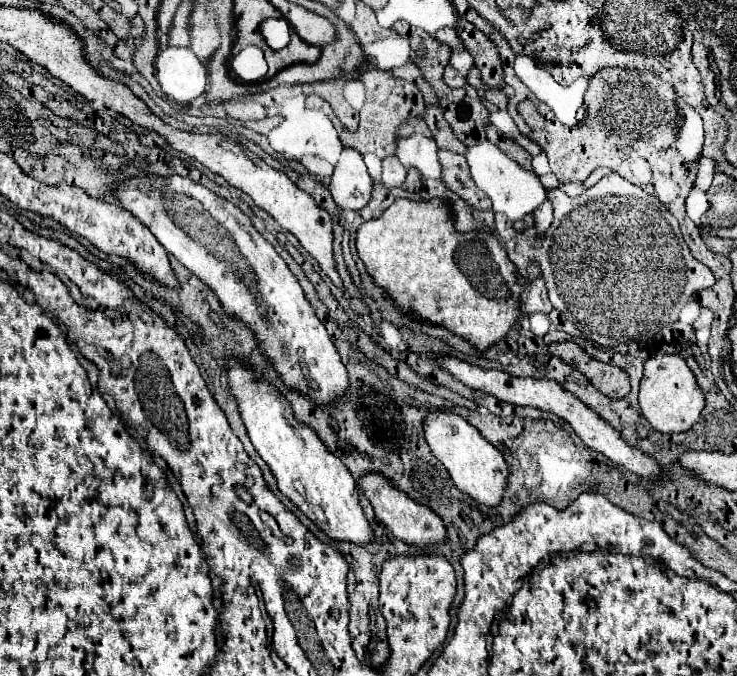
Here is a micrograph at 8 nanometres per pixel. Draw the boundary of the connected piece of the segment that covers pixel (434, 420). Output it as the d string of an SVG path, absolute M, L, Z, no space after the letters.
M429 412L425 420L425 440L431 446L433 456L445 464L449 470L455 486L471 496L475 502L483 506L499 506L503 492L507 488L507 478L509 478L509 466L503 458L503 454L489 444L481 432L471 426L465 418L451 414L451 412Z

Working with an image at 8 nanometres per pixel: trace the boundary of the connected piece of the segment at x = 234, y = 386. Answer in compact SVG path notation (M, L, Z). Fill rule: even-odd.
M227 360L229 388L237 398L241 418L259 456L269 464L279 490L311 520L321 532L333 540L347 540L357 546L371 544L375 532L363 512L355 480L341 460L333 456L321 438L295 420L291 404L277 394L273 386L257 382L253 370L237 360Z

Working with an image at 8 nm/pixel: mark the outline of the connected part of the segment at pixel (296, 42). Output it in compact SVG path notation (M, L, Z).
M291 32L291 44L287 48L283 48L281 54L295 54L295 64L299 64L299 62L311 64L311 62L317 62L319 60L321 48L303 42L295 32Z

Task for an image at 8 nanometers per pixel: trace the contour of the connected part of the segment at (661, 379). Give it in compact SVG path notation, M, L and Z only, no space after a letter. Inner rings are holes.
M659 354L645 360L643 378L639 382L639 408L645 420L663 434L687 432L697 420L705 406L705 396L697 386L697 380L685 358L679 354Z

